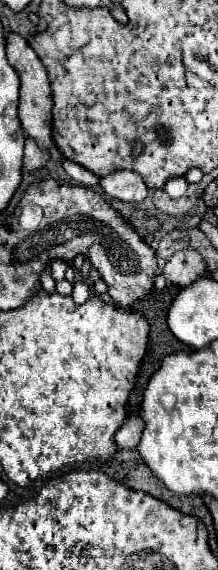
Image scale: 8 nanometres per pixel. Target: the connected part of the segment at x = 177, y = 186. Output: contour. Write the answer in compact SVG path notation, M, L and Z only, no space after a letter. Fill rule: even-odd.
M170 178L170 182L166 182L164 186L164 192L170 196L170 198L180 198L188 188L188 182L184 178Z

